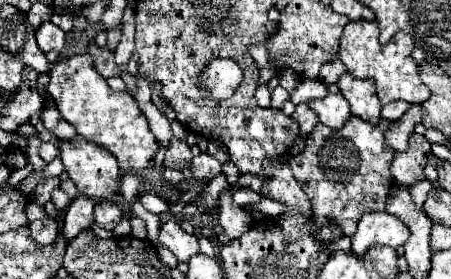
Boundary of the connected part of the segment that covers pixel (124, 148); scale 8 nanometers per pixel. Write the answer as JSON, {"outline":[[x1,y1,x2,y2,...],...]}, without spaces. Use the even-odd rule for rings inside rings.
{"outline":[[88,54,60,58,50,68,50,82,46,86,46,92,54,100,62,118,70,122,80,136,106,148,118,160,120,170,142,170,158,152,158,142,150,132,148,120,138,108,136,100,128,92,112,90,106,80,94,70,92,58]]}

